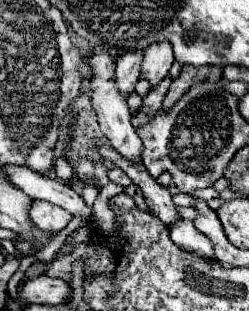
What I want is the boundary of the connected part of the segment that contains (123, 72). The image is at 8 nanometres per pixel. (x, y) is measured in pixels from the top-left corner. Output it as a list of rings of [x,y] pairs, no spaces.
[[[123,53],[117,59],[115,67],[115,79],[117,79],[117,89],[121,95],[127,99],[139,81],[139,65],[143,61],[143,53]]]

